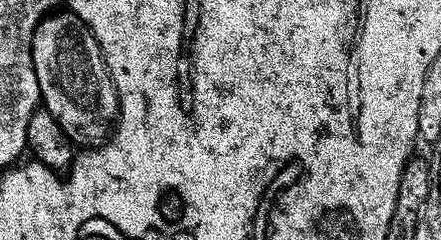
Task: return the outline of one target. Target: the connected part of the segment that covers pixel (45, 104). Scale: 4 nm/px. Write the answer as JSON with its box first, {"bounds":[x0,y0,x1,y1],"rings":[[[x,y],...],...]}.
{"bounds":[33,20,119,148],"rings":[[[44,20],[33,32],[33,64],[37,72],[37,84],[42,109],[48,110],[65,128],[65,136],[79,148],[94,148],[103,145],[111,137],[119,120],[119,97],[113,80],[107,71],[101,48],[89,27],[78,20],[51,22]]]}

